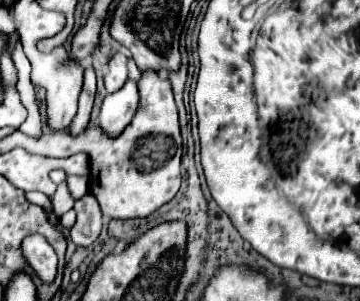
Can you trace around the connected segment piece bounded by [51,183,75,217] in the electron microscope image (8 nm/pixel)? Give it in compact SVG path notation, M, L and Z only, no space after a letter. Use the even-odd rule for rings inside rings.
M61 183L61 185L57 187L57 191L55 191L55 195L51 197L51 201L53 201L53 209L55 209L57 217L61 217L63 213L67 213L67 211L73 207L73 203L75 203L75 201L71 199L65 183Z

